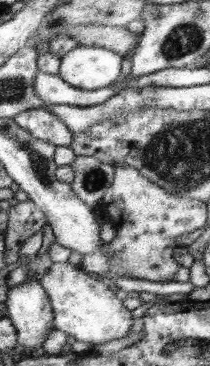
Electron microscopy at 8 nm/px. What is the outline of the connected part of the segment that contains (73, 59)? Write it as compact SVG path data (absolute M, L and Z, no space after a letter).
M81 47L61 57L58 75L73 87L96 90L106 88L121 77L122 55L109 48Z

